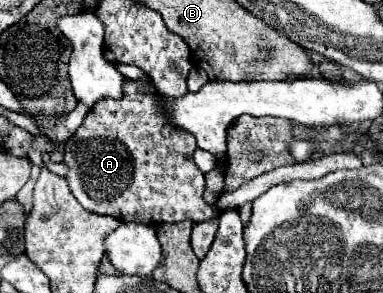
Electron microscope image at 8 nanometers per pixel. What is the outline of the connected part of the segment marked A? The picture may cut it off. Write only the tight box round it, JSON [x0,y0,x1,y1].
[63,81,219,225]

